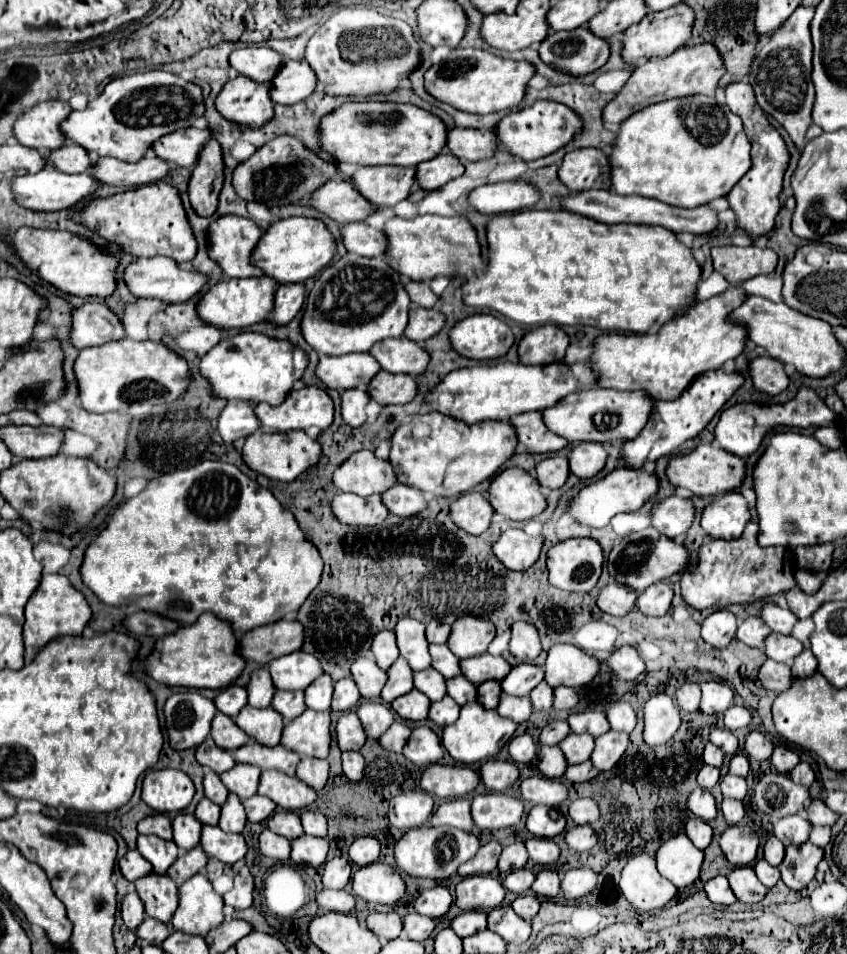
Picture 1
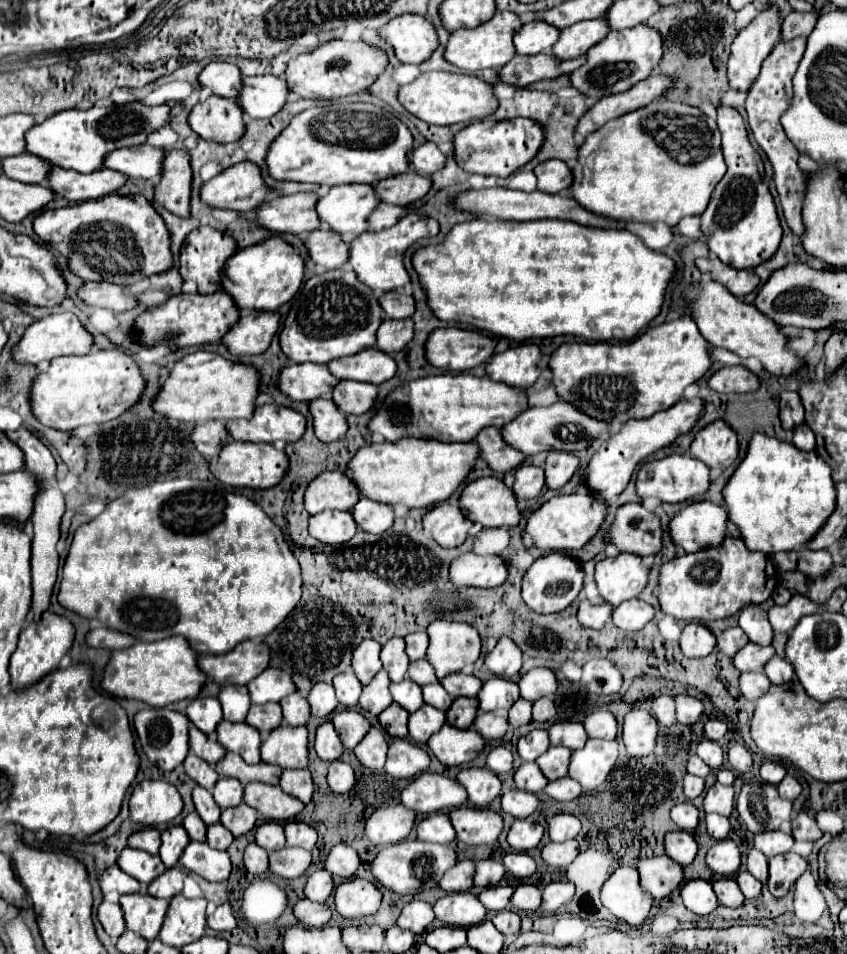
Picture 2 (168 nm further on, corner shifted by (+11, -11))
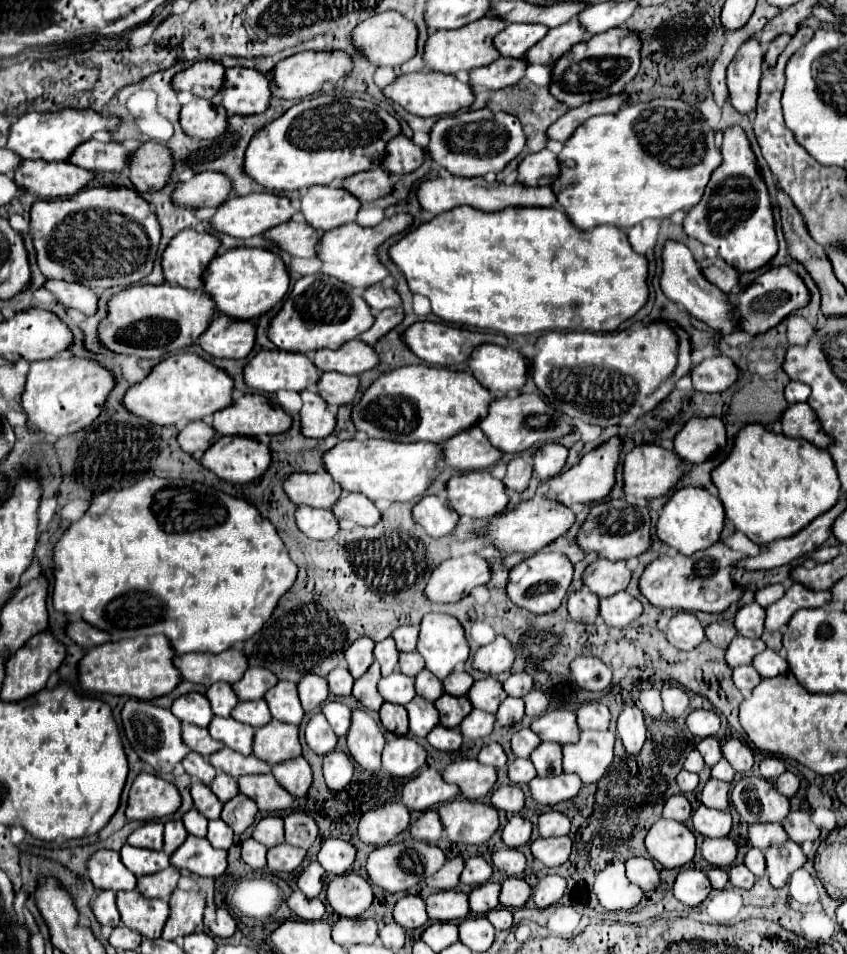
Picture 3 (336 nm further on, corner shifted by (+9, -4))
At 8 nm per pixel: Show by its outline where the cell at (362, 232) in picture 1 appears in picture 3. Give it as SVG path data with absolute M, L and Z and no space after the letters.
M284 222L272 230L266 232L270 240L274 240L280 248L290 252L292 256L302 256L302 258L314 258L318 256L318 246L320 238L324 232L316 230L308 222Z

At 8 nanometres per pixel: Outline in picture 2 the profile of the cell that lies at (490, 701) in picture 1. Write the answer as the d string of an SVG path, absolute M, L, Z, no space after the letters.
M458 697L446 711L446 723L458 729L468 729L476 717L476 711L478 711L478 701L474 697Z

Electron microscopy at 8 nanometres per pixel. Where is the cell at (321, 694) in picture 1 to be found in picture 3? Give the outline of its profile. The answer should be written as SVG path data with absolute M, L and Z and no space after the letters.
M282 680L282 682L278 682L276 688L268 690L264 700L268 700L270 712L276 720L296 724L296 726L302 722L304 710L302 710L300 698L296 694L296 684Z

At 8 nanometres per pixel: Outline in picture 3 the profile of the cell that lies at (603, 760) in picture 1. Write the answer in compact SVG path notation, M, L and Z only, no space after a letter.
M584 730L576 744L562 746L564 772L578 774L584 784L598 782L614 760L614 740L610 730Z

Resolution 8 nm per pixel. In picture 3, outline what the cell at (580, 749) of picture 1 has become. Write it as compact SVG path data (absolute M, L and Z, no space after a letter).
M542 742L530 760L534 762L538 776L556 776L562 772L562 746L558 742Z

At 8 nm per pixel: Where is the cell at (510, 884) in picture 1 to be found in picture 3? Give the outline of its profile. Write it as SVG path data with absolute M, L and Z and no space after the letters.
M486 882L484 886L476 886L468 898L470 898L470 906L472 906L472 914L484 914L484 912L490 912L494 908L498 908L500 900L500 884L494 884L494 882Z

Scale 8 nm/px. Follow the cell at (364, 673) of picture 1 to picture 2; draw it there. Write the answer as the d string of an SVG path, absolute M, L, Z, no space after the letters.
M340 673L340 675L336 675L332 685L336 689L338 703L342 703L346 707L356 707L358 705L358 697L362 693L362 683L356 679L354 673Z

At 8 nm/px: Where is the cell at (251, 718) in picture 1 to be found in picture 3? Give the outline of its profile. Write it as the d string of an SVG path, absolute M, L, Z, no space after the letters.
M214 716L214 720L208 726L208 732L214 740L224 742L228 748L250 756L252 754L252 742L254 742L254 728L248 724L240 724L234 718L220 718Z

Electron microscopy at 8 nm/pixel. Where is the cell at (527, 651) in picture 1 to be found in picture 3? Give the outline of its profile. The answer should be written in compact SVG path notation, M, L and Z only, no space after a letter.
M498 636L494 642L478 648L478 652L474 654L474 668L490 676L510 672L512 664L514 664L514 648L504 636Z

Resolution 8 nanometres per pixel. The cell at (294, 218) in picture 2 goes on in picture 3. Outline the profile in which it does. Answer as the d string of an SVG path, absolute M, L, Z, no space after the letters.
M248 194L248 196L230 196L224 206L218 208L218 212L212 216L212 226L216 232L224 232L236 238L250 238L254 234L264 234L270 228L290 222L298 210L292 206L290 198L282 194Z

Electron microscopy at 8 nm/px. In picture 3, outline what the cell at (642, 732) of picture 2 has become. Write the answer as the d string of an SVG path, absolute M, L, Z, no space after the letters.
M626 706L622 710L622 714L618 716L618 734L624 742L626 752L630 754L638 754L646 742L646 722L644 722L644 714L640 708L636 706Z

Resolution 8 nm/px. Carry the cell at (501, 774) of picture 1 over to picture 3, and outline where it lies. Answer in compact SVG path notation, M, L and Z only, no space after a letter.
M454 760L444 770L444 780L458 784L460 792L468 800L484 798L496 784L496 768L480 764L478 760Z

